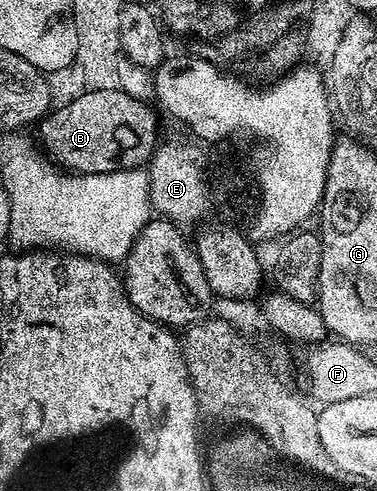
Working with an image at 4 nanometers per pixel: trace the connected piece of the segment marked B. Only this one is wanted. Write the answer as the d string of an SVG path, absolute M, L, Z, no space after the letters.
M97 89L89 91L69 101L63 106L56 106L54 110L38 120L38 146L44 155L56 167L77 175L100 175L114 171L135 171L146 164L155 154L155 148L160 142L159 119L155 116L156 108L150 102L129 97L129 93L118 89Z

